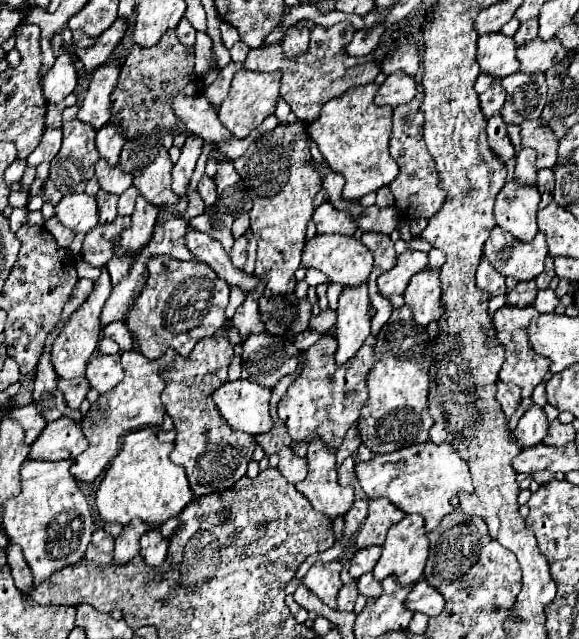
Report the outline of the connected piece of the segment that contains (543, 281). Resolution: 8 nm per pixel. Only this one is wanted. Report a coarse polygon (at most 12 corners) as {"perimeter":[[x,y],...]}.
{"perimeter":[[553,258],[545,262],[545,270],[535,278],[539,290],[549,288],[553,272]]}

